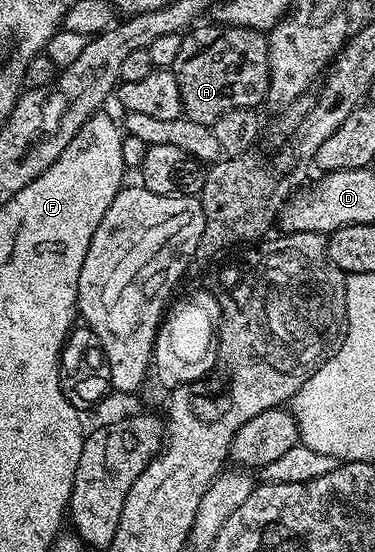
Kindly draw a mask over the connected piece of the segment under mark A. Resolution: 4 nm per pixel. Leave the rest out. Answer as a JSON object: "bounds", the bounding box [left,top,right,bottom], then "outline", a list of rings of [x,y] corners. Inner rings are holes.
{"bounds":[172,26,270,127],"outline":[[[195,26],[182,35],[180,54],[177,55],[172,70],[176,77],[176,85],[180,85],[185,118],[208,127],[229,111],[257,108],[257,103],[261,104],[266,98],[270,70],[268,69],[268,45],[263,32],[253,31],[247,27],[202,26]]]}

